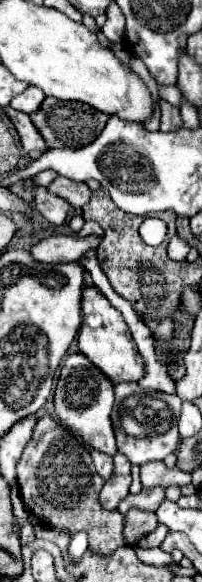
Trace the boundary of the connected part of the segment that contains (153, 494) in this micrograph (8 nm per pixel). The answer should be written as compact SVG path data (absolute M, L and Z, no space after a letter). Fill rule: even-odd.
M143 488L139 494L129 494L121 504L119 504L119 512L125 514L129 508L137 506L141 510L149 510L155 512L159 508L159 504L165 500L165 488Z

